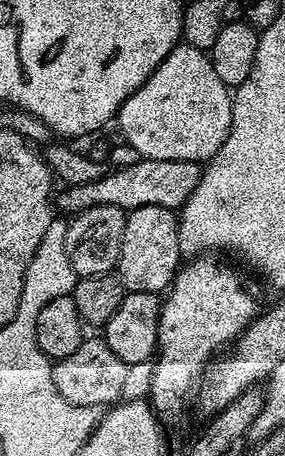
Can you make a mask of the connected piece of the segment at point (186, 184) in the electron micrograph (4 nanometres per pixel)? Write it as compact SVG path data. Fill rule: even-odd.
M146 160L134 162L134 166L112 168L96 181L85 184L67 185L58 192L54 204L67 214L75 214L90 206L118 206L131 210L138 206L162 206L179 210L194 194L200 181L202 168L194 160Z

